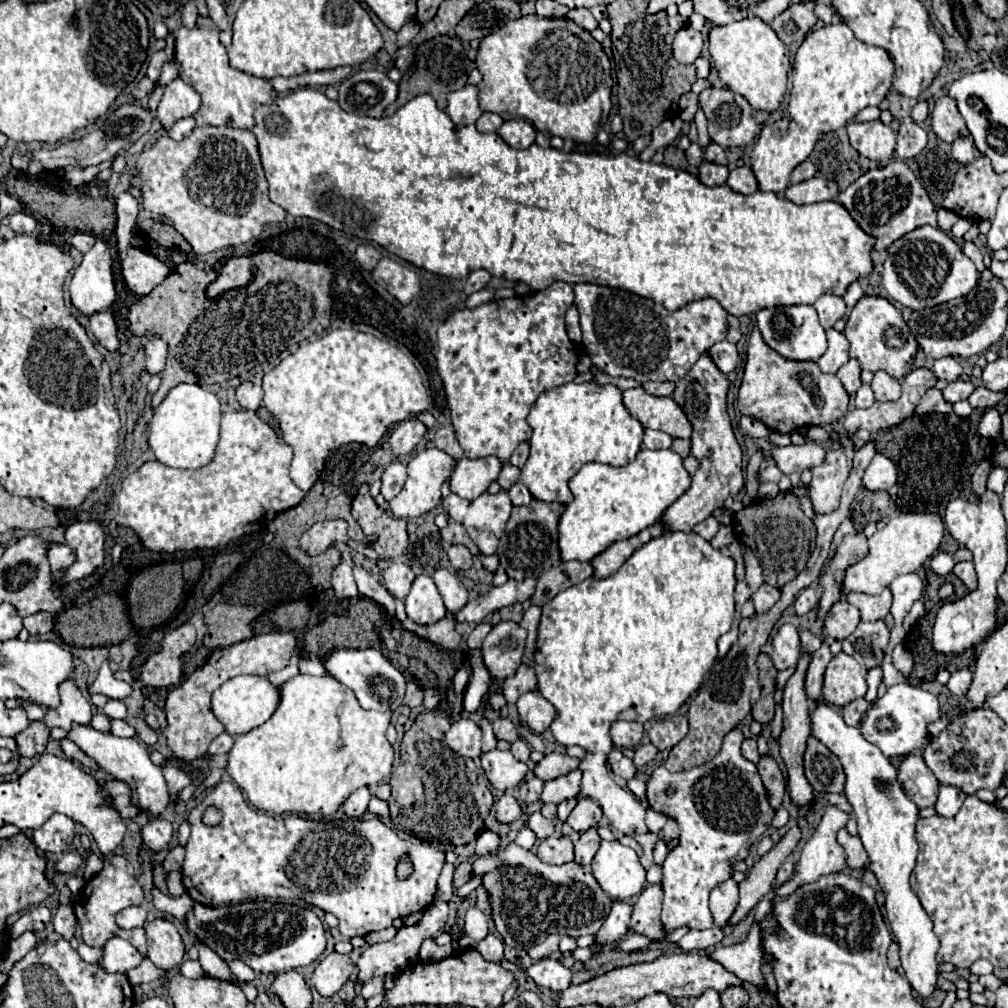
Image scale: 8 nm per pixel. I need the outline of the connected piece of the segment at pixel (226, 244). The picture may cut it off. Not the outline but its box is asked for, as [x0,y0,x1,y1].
[135,126,267,256]

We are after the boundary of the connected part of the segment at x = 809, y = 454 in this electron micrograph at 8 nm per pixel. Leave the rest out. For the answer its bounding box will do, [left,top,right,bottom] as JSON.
[773,440,827,474]

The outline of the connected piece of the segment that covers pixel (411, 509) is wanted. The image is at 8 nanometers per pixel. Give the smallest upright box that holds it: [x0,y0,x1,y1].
[389,448,455,518]

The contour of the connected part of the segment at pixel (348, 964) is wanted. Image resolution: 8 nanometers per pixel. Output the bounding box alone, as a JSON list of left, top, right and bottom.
[311,952,355,996]

